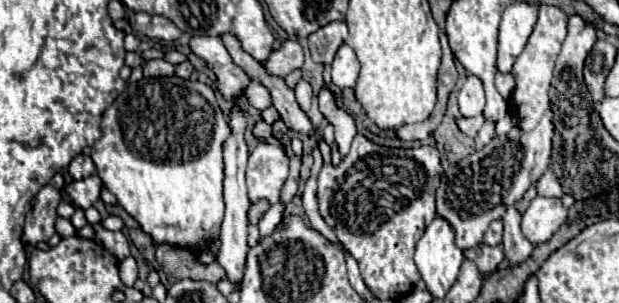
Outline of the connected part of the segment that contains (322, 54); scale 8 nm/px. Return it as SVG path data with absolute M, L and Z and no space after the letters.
M332 21L308 37L310 53L316 63L332 63L338 47L346 41L348 27L344 21Z

